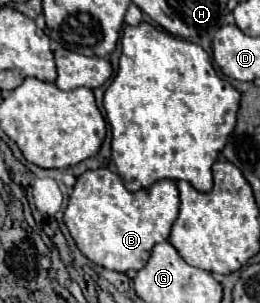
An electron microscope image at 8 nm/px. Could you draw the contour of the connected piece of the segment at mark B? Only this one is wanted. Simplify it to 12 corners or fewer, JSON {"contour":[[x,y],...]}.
{"contour":[[77,177],[63,219],[87,259],[127,273],[169,239],[175,181],[129,193]]}

